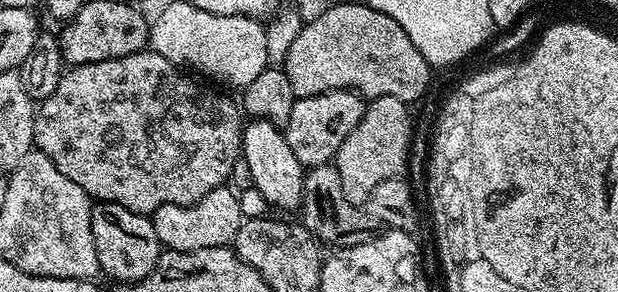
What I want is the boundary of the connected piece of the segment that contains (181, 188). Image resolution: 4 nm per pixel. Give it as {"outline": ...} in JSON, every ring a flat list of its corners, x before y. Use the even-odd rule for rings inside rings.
{"outline":[[151,48,140,50,130,56,121,58,107,58,94,64,82,64,65,69,64,74,58,80,58,88,49,98,39,103,36,119,34,120,34,146,39,153,45,154,66,176,66,180,74,180,78,188,85,190,89,198,96,202,113,202,122,208,130,208,130,212,150,216,162,204,174,204,175,206,193,206,198,200,202,200,211,190,225,185,231,179,232,170,242,158,242,119,241,111,228,98,215,94,212,90,203,90,196,82,191,82,179,66,175,66,166,56,156,53]]}

